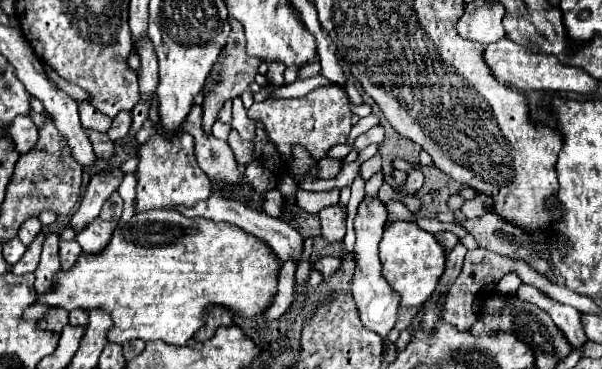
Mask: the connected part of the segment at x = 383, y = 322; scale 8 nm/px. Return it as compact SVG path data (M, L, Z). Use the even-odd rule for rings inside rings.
M364 195L364 199L358 205L358 213L354 219L354 229L356 229L356 273L352 279L352 295L356 301L356 307L360 311L360 319L366 325L366 329L376 331L378 335L386 337L390 329L396 323L396 311L398 311L398 293L390 289L390 285L384 281L380 275L380 259L378 259L378 243L382 239L384 223L388 221L388 211L386 205L374 197Z

